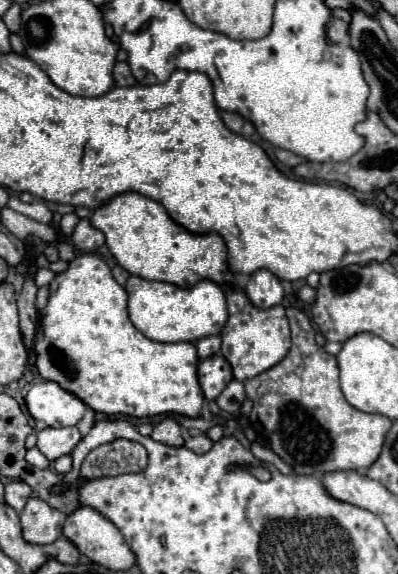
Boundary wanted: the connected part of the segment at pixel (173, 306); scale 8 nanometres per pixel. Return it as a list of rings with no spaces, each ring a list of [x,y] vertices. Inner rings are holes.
[[[130,276],[126,292],[132,324],[154,342],[196,342],[204,336],[220,334],[228,320],[224,290],[212,280],[200,280],[192,288],[180,288],[168,282],[150,282]]]

